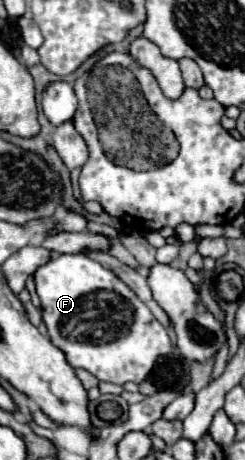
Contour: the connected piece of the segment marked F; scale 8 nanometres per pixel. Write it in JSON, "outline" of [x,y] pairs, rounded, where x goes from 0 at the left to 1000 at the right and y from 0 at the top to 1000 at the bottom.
{"outline":[[[253,552],[237,561],[212,561],[139,591],[139,617],[147,617],[147,639],[163,648],[171,696],[196,713],[196,730],[212,748],[269,770],[269,783],[302,804],[318,800],[359,804],[416,830],[571,835],[620,809],[637,783],[702,765],[686,717],[637,696],[637,687],[555,643],[555,635],[531,630],[449,587],[408,578],[408,570],[359,561],[351,552],[302,552],[302,557]]]}

